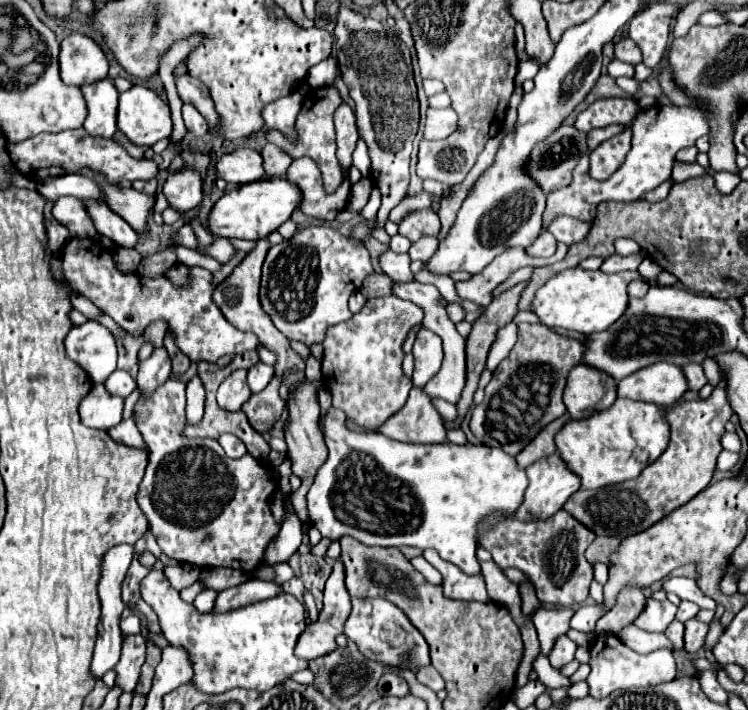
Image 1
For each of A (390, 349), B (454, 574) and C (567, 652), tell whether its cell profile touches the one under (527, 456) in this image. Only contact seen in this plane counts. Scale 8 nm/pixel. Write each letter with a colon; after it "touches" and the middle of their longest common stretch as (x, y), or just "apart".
A: apart
B: apart
C: apart

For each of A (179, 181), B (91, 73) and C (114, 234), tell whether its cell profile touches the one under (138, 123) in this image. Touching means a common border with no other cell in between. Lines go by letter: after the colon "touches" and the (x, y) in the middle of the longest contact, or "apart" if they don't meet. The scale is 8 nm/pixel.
A: apart
B: apart
C: apart

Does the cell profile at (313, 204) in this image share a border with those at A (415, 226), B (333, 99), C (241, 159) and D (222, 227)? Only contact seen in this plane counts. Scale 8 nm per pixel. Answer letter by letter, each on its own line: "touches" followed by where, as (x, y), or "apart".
A: apart
B: touches (320, 173)
C: apart
D: touches (297, 187)

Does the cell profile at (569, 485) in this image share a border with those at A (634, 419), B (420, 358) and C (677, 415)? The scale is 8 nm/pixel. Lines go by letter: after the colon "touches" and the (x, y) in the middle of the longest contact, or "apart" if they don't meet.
A: touches (570, 468)
B: apart
C: touches (569, 497)

